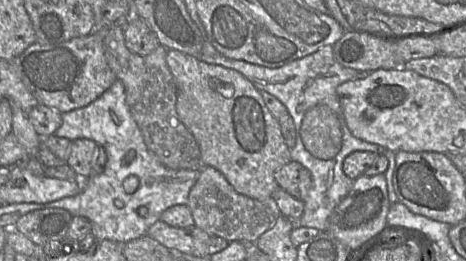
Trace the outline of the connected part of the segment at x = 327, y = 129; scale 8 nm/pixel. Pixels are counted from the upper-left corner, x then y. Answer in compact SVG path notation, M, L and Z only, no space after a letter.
M205 40L199 59L240 72L257 90L268 92L287 108L296 130L296 143L290 149L291 160L306 167L312 176L312 186L305 200L302 200L303 214L293 222L295 225L316 228L319 231L327 230L332 212L349 193L354 182L343 171L344 159L354 151L370 151L384 155L384 151L388 150L378 144L356 138L346 124L336 89L344 82L357 79L359 71L338 63L334 57L333 45L323 46L316 52L283 66L269 68L227 58Z

